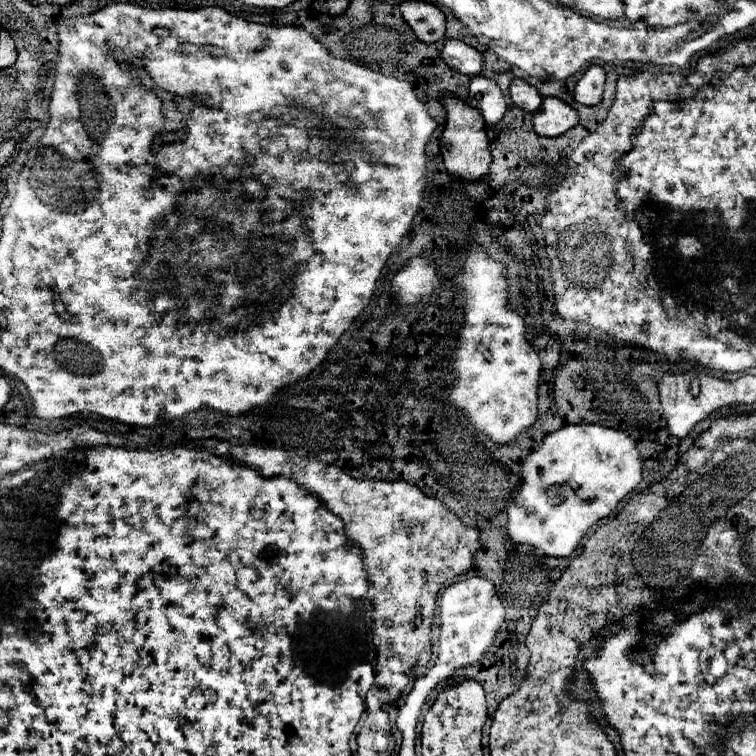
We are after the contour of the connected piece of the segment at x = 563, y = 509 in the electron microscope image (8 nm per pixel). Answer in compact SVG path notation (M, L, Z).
M569 424L545 436L543 446L525 458L521 474L529 476L529 484L525 482L513 504L507 506L507 530L511 542L529 544L541 550L545 556L565 558L575 552L581 538L593 524L607 518L617 508L617 504L637 488L641 482L641 458L633 440L621 430L599 424Z

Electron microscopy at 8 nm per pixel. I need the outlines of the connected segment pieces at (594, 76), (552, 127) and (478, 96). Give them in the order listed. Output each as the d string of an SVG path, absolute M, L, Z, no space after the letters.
M593 64L585 74L583 78L577 82L575 86L575 100L579 104L585 104L585 106L595 106L601 102L603 98L603 86L605 86L605 70L597 64Z
M543 98L541 108L533 114L533 126L539 136L559 136L577 126L579 114L559 98Z
M473 76L467 102L481 112L487 124L497 124L505 114L505 96L493 78Z

